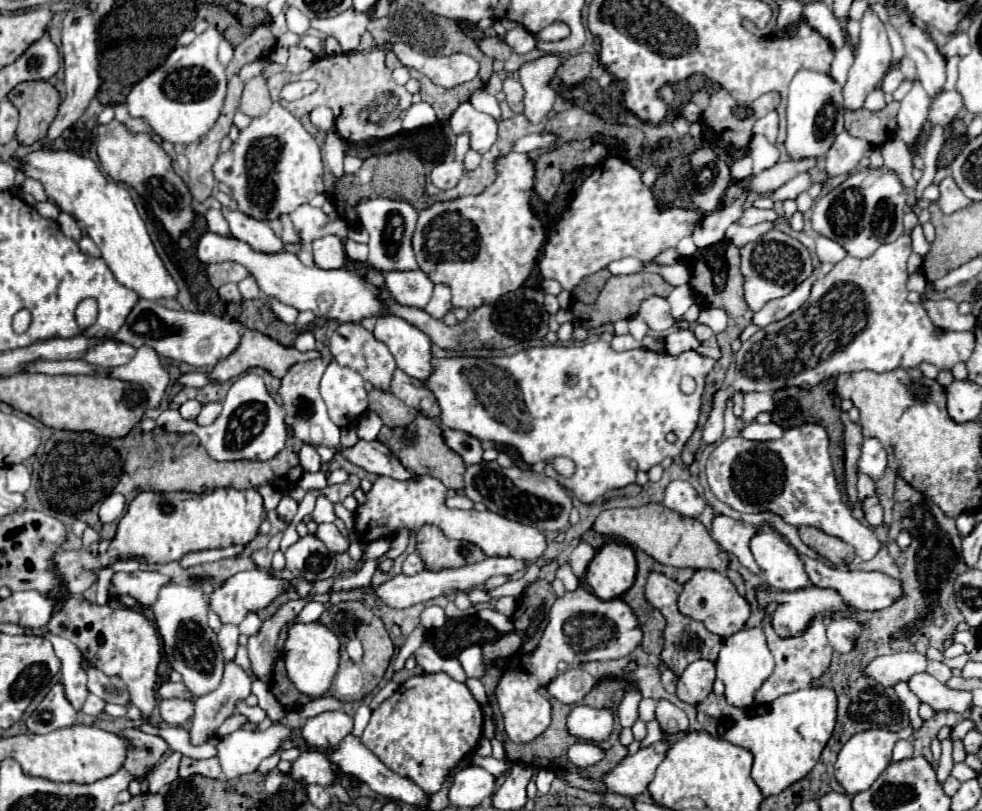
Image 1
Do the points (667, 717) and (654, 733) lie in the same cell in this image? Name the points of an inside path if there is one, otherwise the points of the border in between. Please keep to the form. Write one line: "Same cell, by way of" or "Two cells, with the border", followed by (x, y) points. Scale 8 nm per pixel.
Two cells, with the border (655, 719), (657, 719), (657, 722), (659, 722), (661, 728), (665, 732), (675, 733), (680, 731), (688, 731)

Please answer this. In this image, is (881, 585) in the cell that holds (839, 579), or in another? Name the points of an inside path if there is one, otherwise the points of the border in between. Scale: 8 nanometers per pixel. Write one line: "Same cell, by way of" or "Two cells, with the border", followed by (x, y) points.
Same cell, by way of (860, 585)

